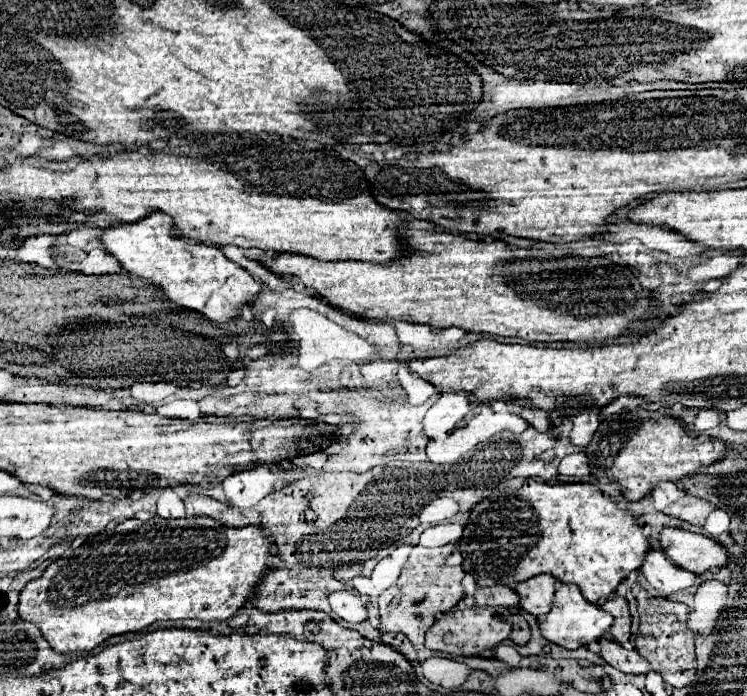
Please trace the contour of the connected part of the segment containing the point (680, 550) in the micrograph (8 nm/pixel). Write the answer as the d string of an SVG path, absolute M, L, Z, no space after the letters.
M663 528L661 546L679 568L693 574L703 574L731 562L731 554L719 542L681 528Z

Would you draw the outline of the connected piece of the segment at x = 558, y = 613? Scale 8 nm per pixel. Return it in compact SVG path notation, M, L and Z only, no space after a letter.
M557 582L555 600L551 604L549 614L539 620L539 630L545 640L549 640L557 646L563 646L567 650L577 650L581 646L587 646L593 640L599 640L609 630L611 624L613 624L613 616L609 612L601 610L599 606L587 602L575 584Z

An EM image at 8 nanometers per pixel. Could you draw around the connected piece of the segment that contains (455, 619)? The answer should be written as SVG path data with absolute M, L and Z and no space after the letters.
M473 606L473 608L463 608L455 610L451 614L441 616L431 630L425 636L425 646L431 650L439 652L449 652L449 654L461 654L461 656L481 656L485 650L491 650L505 642L511 634L511 612L501 606Z

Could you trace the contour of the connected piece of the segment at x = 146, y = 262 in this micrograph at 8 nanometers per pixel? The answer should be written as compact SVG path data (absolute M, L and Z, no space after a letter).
M155 212L155 216L147 216L139 224L113 226L101 234L101 240L129 274L159 288L177 306L195 310L213 322L229 322L239 316L241 308L253 304L263 288L245 268L225 258L217 246L171 236L171 218L163 216L163 212Z

